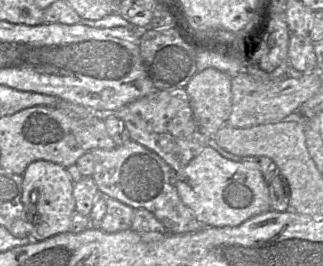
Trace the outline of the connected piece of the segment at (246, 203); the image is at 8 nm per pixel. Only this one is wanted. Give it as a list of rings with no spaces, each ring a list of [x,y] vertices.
[[[205,146],[184,168],[175,171],[174,185],[181,201],[193,212],[195,218],[206,226],[234,227],[242,224],[247,219],[271,210],[269,198],[269,184],[265,181],[262,173],[255,167],[246,167],[241,162],[229,160],[221,156],[214,148]]]

